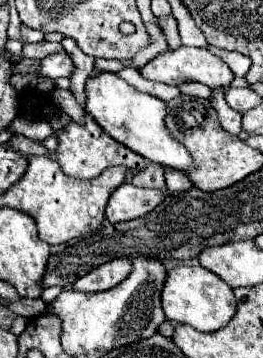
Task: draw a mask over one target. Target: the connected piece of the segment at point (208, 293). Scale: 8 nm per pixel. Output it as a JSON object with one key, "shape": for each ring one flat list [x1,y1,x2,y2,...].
{"shape":[[179,265,167,271,165,285,161,291,161,307,167,321,191,325,203,333,211,333,225,327,237,311,233,289,227,283,223,283,215,273,207,271,201,265,197,267]]}

